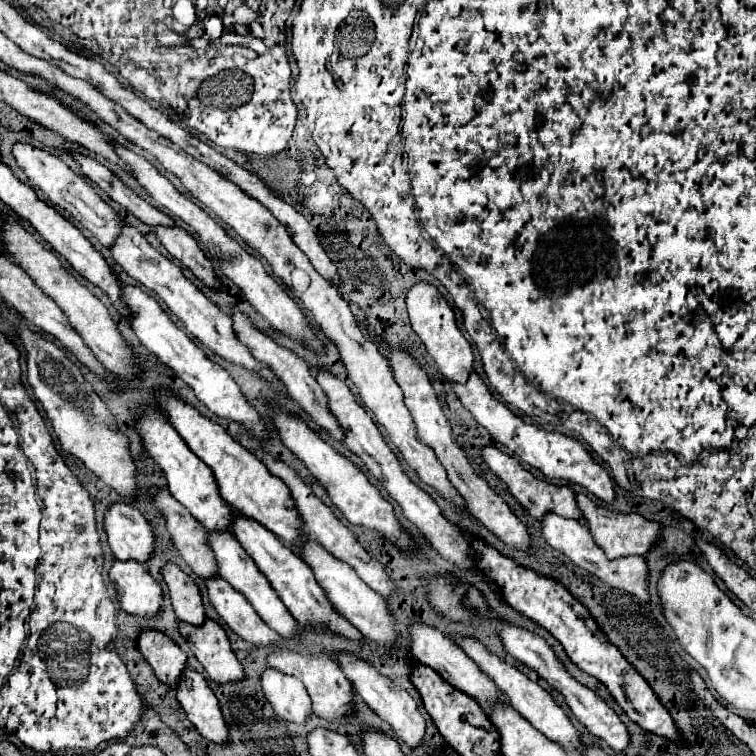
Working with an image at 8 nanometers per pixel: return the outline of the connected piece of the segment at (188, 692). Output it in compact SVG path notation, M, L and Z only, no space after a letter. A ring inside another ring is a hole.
M193 668L183 670L175 688L175 696L183 706L189 722L203 738L219 744L227 742L227 724L223 722L219 702L199 672Z

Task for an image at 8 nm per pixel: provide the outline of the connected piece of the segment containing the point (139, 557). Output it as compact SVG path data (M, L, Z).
M113 502L105 510L103 528L115 558L145 562L153 552L153 532L143 514L125 502Z

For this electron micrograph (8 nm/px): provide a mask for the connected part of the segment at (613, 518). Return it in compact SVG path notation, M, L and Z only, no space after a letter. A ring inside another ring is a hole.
M577 494L575 496L577 504L579 504L579 510L583 514L583 520L587 522L589 526L589 532L593 536L593 540L597 542L597 546L607 554L607 558L621 558L621 556L631 556L631 554L637 554L637 556L645 556L649 552L649 548L653 546L655 538L657 538L657 530L659 530L659 524L657 522L651 522L647 518L641 518L639 514L635 512L629 512L629 514L623 514L623 512L613 512L609 510L607 506L601 506L597 502L593 502L587 494Z

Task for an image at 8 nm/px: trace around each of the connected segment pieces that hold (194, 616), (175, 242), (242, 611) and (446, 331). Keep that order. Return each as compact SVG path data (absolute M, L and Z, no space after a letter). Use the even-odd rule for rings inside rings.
M171 562L163 564L161 576L169 588L171 606L175 610L177 618L183 622L189 622L193 626L203 624L205 610L203 610L201 594L199 594L195 580L191 576L187 576L177 564L171 564Z
M155 226L153 228L157 240L167 248L167 252L177 258L183 266L187 266L199 280L203 280L211 288L221 288L219 280L213 274L211 260L205 256L201 246L179 226Z
M211 576L203 578L207 586L207 594L223 622L239 634L243 640L247 640L253 646L271 644L279 640L279 634L273 632L255 612L255 608L247 602L243 594L239 594L235 588L231 588L225 578Z
M419 280L407 292L407 310L409 310L413 330L423 340L427 352L437 362L439 372L451 382L465 384L469 378L469 372L473 370L473 352L471 352L471 344L459 332L455 324L455 314L447 304L447 300L439 294L439 290L433 284Z

